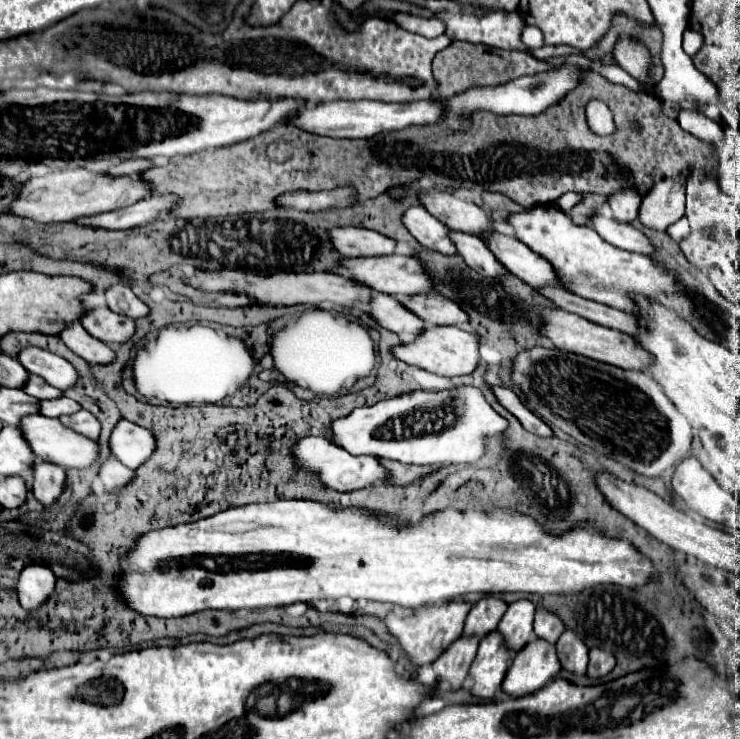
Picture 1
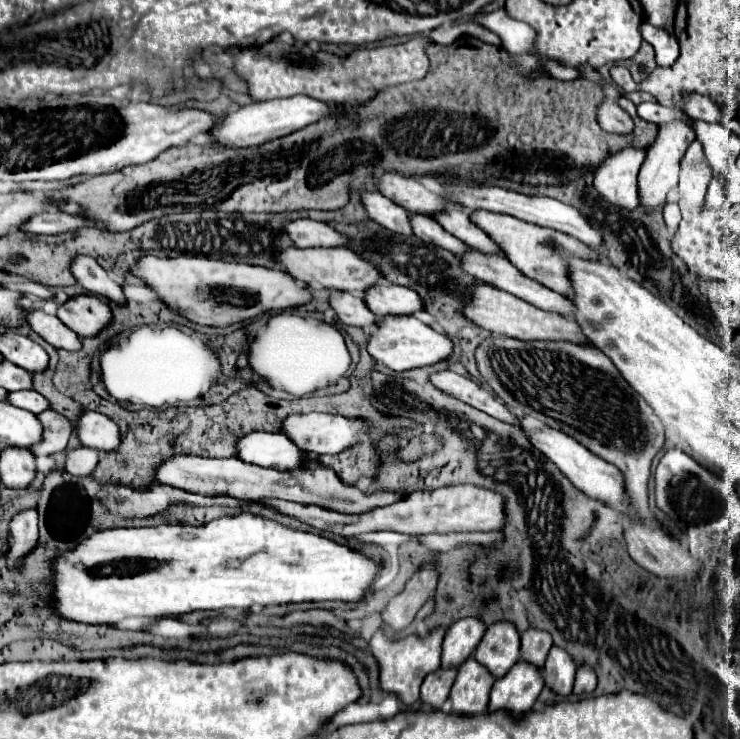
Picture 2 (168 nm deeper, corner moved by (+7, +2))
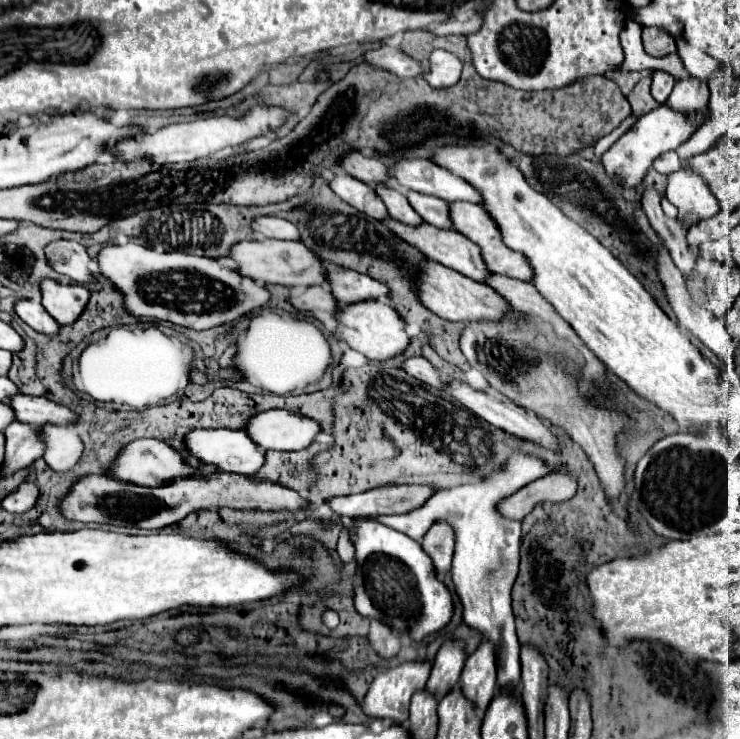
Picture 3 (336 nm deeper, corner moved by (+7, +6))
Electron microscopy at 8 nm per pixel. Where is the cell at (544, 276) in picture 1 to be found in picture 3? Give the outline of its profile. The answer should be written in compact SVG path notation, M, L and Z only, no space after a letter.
M408 191L406 193L408 203L412 205L412 209L430 225L440 227L440 229L452 229L450 223L450 215L448 215L448 203L438 199L438 197L430 197L418 191Z

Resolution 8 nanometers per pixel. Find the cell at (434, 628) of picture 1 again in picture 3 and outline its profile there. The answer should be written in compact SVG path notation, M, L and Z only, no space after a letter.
M416 661L416 663L402 663L394 669L378 669L378 675L374 677L364 701L362 701L362 711L368 717L376 719L390 719L392 723L406 723L408 721L408 707L414 691L420 691L426 687L426 681L430 677L430 663L426 661Z

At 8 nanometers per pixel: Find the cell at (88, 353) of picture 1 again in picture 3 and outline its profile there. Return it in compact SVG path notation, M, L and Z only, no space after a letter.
M20 299L20 301L16 301L14 311L16 311L16 315L18 315L26 325L30 325L34 331L38 331L38 333L48 333L48 335L58 333L58 323L48 315L48 311L46 311L38 301Z

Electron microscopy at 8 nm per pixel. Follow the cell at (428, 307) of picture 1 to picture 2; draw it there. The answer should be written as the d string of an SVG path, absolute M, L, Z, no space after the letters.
M380 281L372 289L368 289L366 303L372 313L378 317L396 317L396 315L414 315L424 311L424 301L416 291Z

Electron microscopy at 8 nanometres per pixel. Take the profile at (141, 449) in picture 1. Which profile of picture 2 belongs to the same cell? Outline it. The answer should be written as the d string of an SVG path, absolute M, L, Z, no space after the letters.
M84 411L80 417L80 429L78 429L80 441L86 447L98 449L98 451L114 451L122 443L122 435L118 425L96 411Z

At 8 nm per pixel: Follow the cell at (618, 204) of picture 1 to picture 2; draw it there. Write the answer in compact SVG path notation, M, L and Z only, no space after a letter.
M632 147L610 155L594 175L594 189L598 195L622 209L636 209L640 203L636 179L644 155L642 149Z

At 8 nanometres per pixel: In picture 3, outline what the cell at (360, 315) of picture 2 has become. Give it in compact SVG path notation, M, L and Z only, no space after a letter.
M310 285L310 287L292 287L290 289L290 305L304 313L336 313L340 303L334 301L332 293L322 285Z

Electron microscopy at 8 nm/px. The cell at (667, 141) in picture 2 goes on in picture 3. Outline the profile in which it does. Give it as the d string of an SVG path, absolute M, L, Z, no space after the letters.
M686 75L684 79L678 79L676 85L674 85L674 91L672 95L668 97L666 105L672 107L672 109L678 109L678 111L688 111L688 113L696 113L698 107L708 107L708 83L706 81L700 81L700 79L694 79L690 75Z

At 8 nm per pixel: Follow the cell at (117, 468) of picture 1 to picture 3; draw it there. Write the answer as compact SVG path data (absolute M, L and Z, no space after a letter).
M40 425L36 427L44 441L42 459L54 471L68 471L82 457L82 441L74 427L66 425Z

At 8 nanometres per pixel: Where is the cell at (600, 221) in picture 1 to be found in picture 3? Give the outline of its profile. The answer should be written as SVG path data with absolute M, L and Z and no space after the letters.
M400 157L388 167L388 175L396 185L400 185L404 189L434 195L448 203L452 203L452 201L482 203L480 193L472 185L468 185L460 177L452 175L450 171L436 167L428 159Z

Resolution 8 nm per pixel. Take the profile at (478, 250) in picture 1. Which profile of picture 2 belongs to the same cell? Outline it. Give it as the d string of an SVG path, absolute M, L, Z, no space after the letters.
M412 215L412 231L418 239L444 247L444 249L452 251L454 255L464 253L464 249L468 247L464 241L456 239L452 233L446 233L446 229L442 229L438 225L438 221L434 221L432 217L426 217L426 215Z

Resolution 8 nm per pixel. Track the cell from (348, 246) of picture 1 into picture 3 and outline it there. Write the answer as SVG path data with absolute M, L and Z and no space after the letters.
M258 217L250 223L250 229L268 239L290 239L290 241L300 239L296 225L280 217Z

